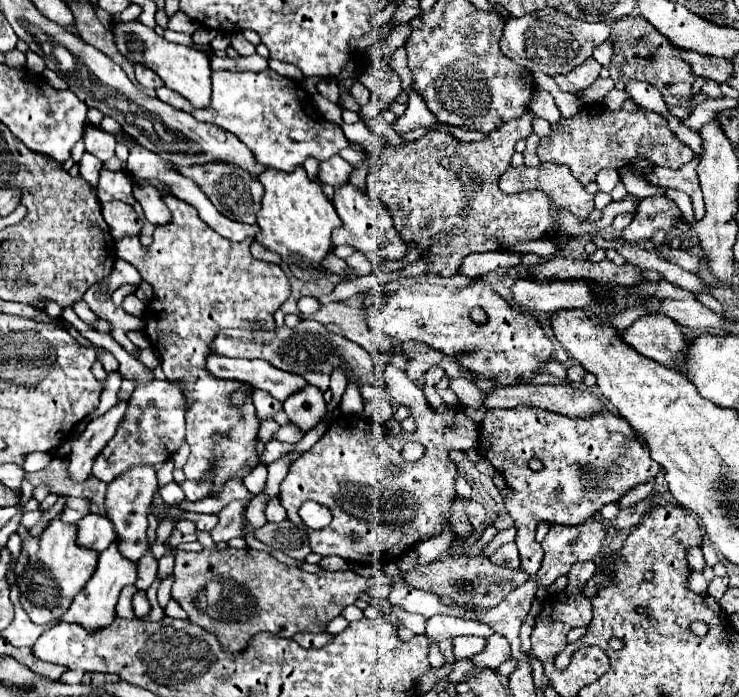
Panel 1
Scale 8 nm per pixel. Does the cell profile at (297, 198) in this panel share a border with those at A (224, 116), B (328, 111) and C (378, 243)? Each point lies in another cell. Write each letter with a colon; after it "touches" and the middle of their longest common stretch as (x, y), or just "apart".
A: touches (284, 170)
B: apart
C: touches (338, 226)

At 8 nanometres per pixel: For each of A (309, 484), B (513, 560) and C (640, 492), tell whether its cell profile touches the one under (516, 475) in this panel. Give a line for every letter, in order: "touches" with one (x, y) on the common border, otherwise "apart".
A: touches (477, 439)
B: touches (518, 553)
C: touches (635, 485)

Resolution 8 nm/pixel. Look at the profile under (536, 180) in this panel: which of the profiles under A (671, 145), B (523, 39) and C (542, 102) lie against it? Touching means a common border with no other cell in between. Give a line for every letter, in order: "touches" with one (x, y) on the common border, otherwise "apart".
A: touches (569, 170)
B: apart
C: apart

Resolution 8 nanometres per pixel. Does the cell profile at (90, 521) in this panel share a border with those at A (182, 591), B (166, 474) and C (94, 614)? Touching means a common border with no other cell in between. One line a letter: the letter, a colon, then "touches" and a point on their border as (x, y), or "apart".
A: apart
B: apart
C: touches (108, 546)

